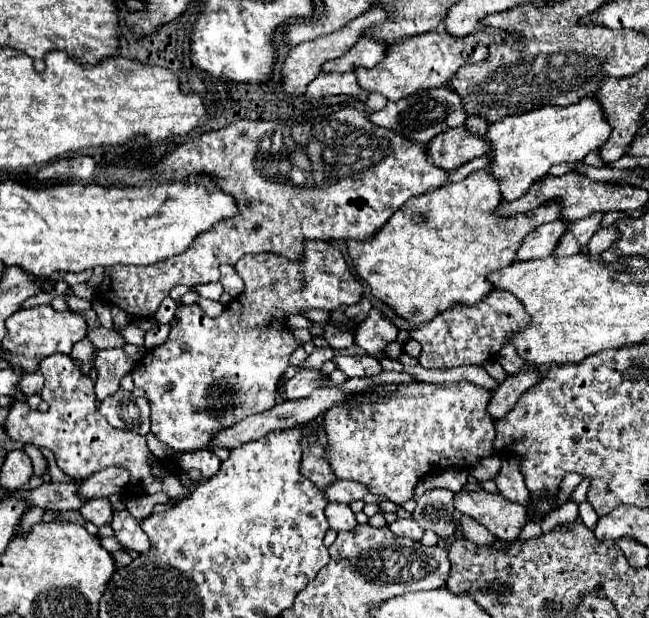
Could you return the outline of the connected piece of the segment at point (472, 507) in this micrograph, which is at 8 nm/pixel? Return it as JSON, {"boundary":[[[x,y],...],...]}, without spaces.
{"boundary":[[[485,490],[457,492],[455,510],[465,516],[471,516],[491,534],[507,542],[519,538],[523,526],[527,524],[527,510],[523,504],[509,502],[501,494],[491,494]]]}

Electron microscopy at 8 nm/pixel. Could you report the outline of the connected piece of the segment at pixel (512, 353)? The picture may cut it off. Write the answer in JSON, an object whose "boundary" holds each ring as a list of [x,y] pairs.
{"boundary":[[[507,343],[497,356],[497,361],[505,368],[505,371],[510,374],[517,374],[525,365],[525,361],[517,354],[515,347]]]}

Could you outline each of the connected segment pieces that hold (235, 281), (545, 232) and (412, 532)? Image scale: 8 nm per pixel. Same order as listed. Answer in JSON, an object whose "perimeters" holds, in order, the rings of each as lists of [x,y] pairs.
{"perimeters":[[[[221,266],[219,268],[221,270],[221,284],[223,284],[223,288],[225,288],[225,292],[229,294],[229,296],[237,296],[237,294],[241,294],[241,290],[243,290],[243,280],[241,280],[241,276],[235,272],[235,268],[233,266]]],[[[555,220],[533,230],[533,234],[529,234],[529,238],[525,238],[525,242],[521,244],[521,250],[517,252],[515,260],[533,260],[533,258],[549,256],[557,248],[567,228],[569,228],[569,222]]],[[[397,520],[397,522],[389,524],[389,528],[393,530],[393,534],[411,538],[411,540],[415,540],[415,542],[421,540],[421,536],[423,536],[423,528],[421,528],[415,520]]]]}

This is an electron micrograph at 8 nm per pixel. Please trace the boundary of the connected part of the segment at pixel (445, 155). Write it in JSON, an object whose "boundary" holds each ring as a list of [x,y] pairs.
{"boundary":[[[465,126],[449,128],[433,138],[429,144],[429,154],[433,162],[437,162],[437,166],[443,166],[445,170],[459,168],[473,158],[487,154],[489,150],[491,142],[487,142],[487,138],[483,136],[469,132]]]}

